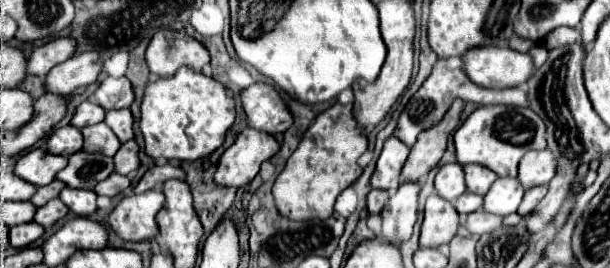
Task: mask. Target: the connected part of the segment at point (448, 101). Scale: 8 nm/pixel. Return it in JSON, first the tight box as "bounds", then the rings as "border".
{"bounds":[394,59,528,147],"border":[[[440,59],[430,77],[422,83],[422,87],[412,95],[412,99],[408,101],[406,109],[400,113],[400,119],[398,119],[398,127],[394,131],[394,135],[408,147],[414,147],[416,143],[416,137],[434,127],[436,123],[442,121],[442,117],[446,115],[446,111],[452,107],[452,103],[456,99],[462,99],[464,103],[476,103],[476,105],[514,105],[514,107],[524,107],[528,103],[526,99],[526,91],[518,89],[518,87],[512,87],[512,89],[486,89],[486,87],[480,87],[480,85],[472,85],[472,81],[468,81],[468,77],[464,77],[464,71],[462,69],[446,69],[446,63]]]}

